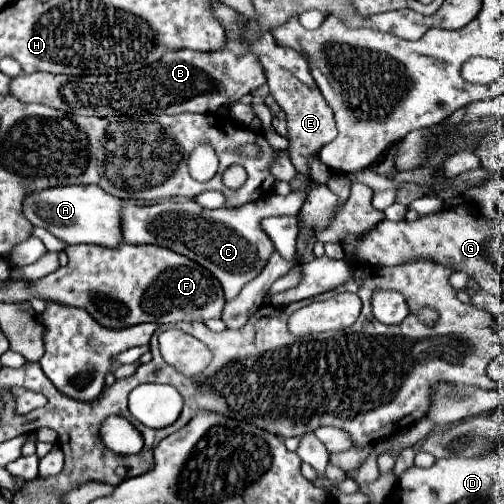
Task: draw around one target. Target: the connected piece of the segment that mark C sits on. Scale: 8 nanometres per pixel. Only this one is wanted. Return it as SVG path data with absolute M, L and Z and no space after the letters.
M309 180L303 188L291 192L289 196L271 194L235 210L207 210L195 200L167 200L151 206L127 204L123 208L123 240L129 244L163 246L195 260L197 264L213 272L213 276L221 282L225 290L225 298L233 300L247 282L261 274L265 262L269 262L269 256L275 252L273 242L269 242L269 236L261 228L261 220L269 216L297 214L305 202L305 194L313 190L313 186L317 186L317 182Z

